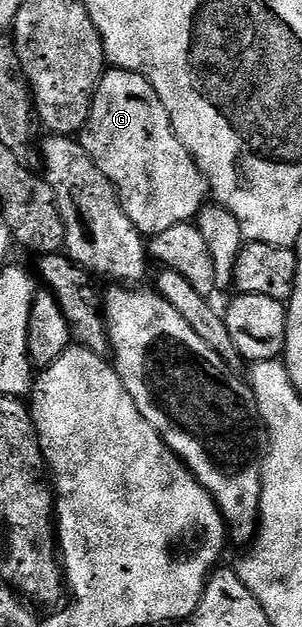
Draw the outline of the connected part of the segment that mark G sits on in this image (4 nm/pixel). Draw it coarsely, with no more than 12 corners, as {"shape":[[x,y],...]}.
{"shape":[[109,69],[78,140],[145,236],[208,181],[141,74]]}

